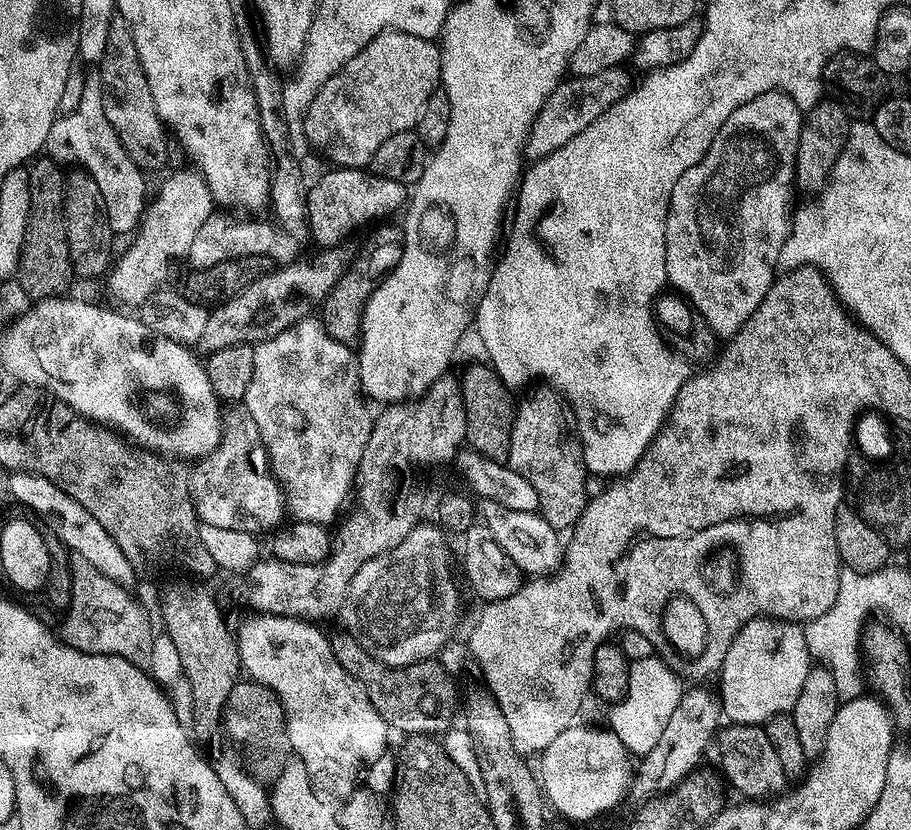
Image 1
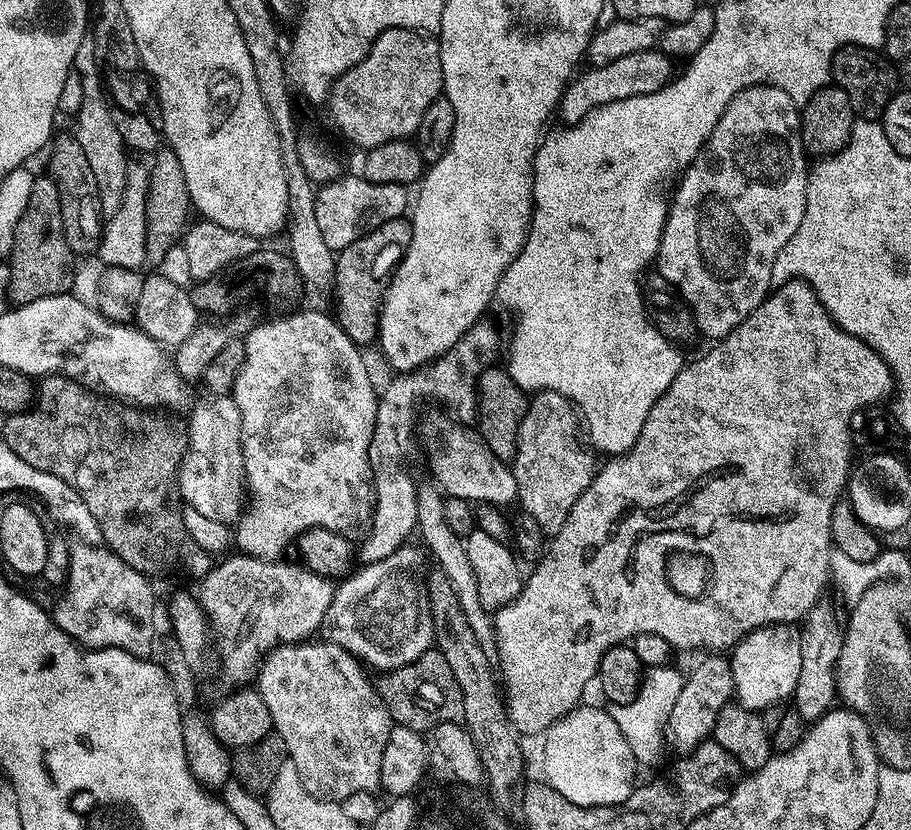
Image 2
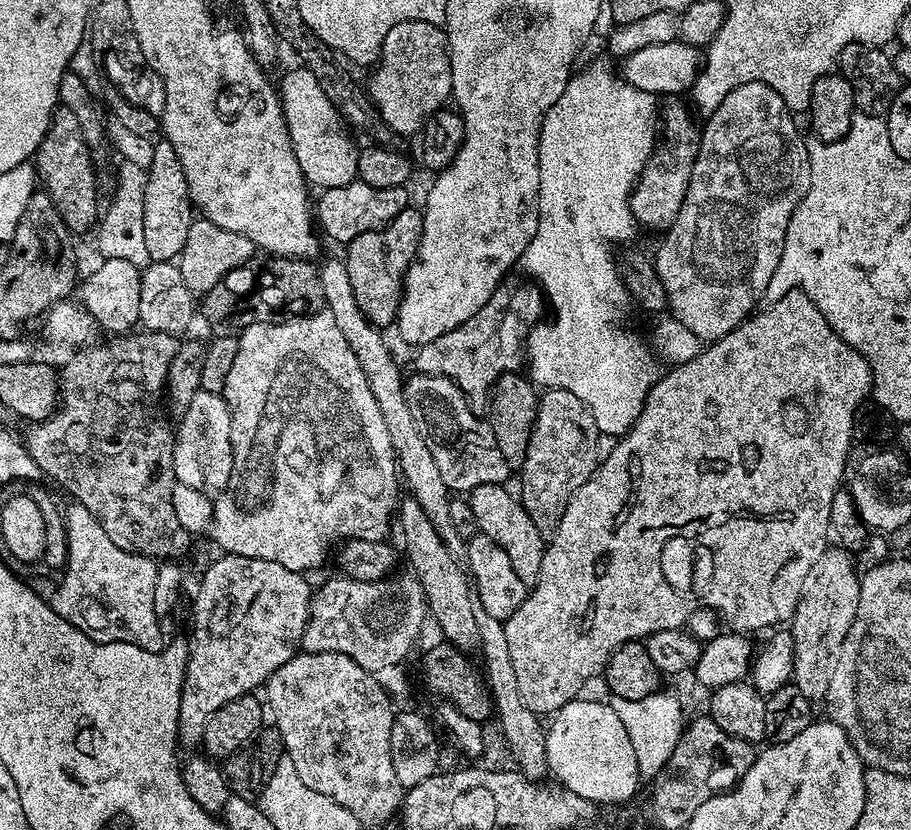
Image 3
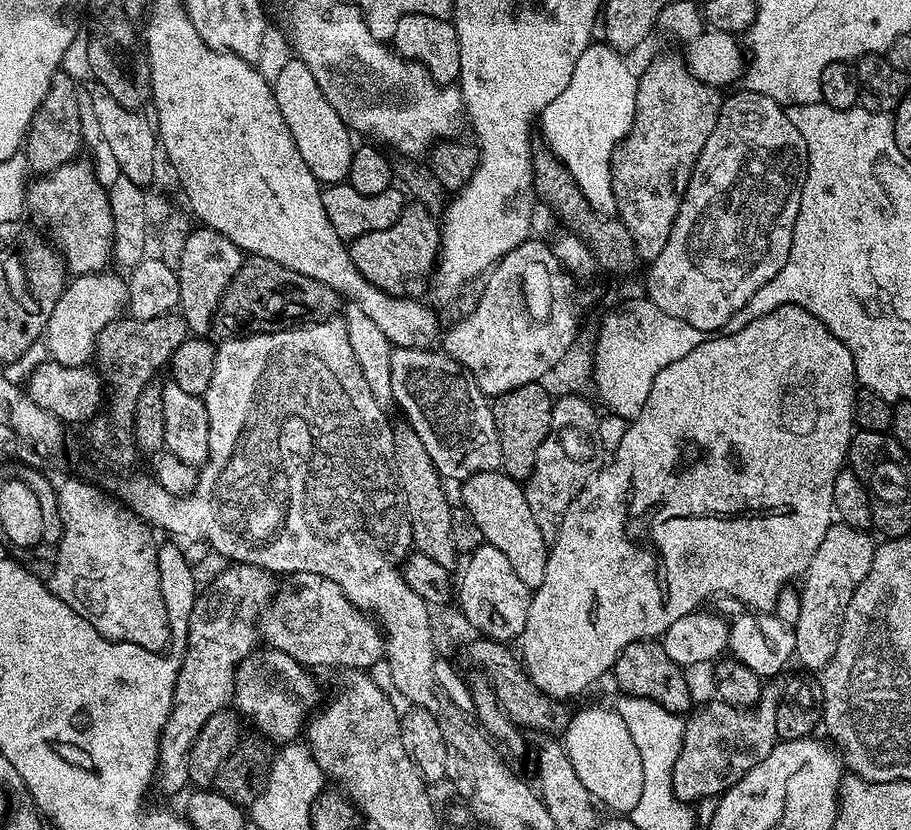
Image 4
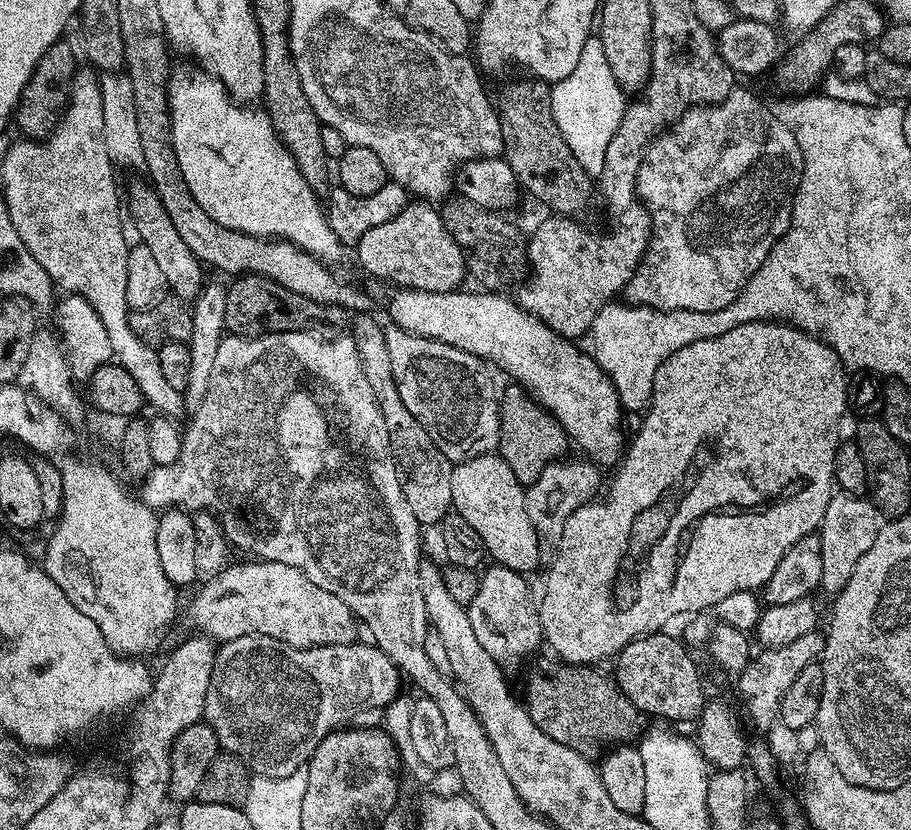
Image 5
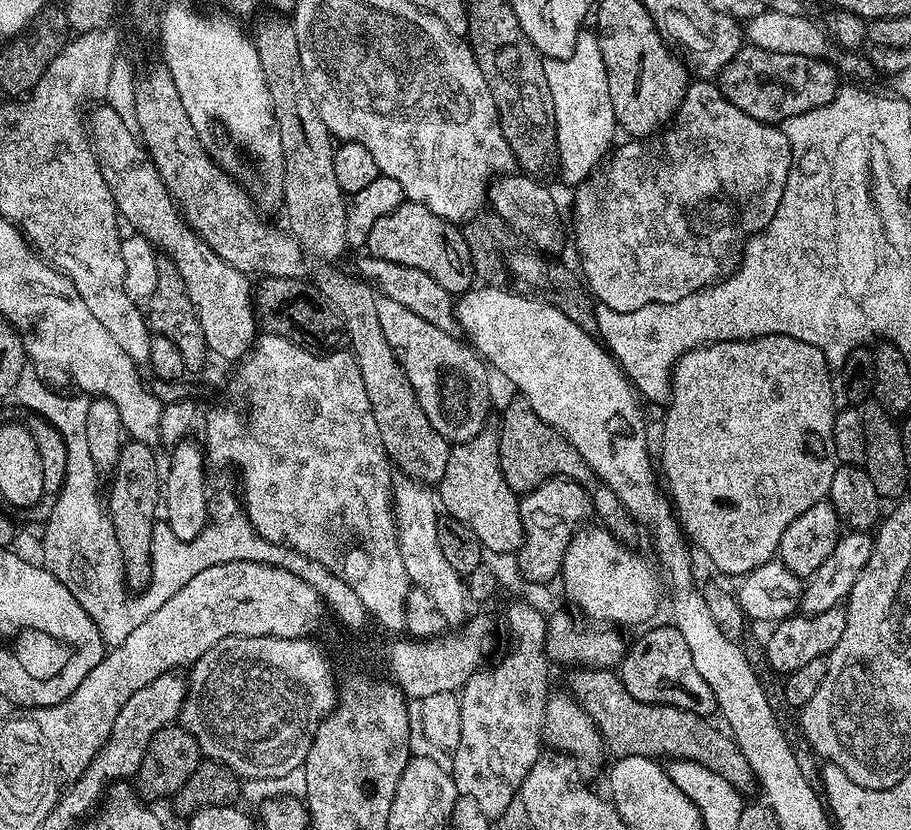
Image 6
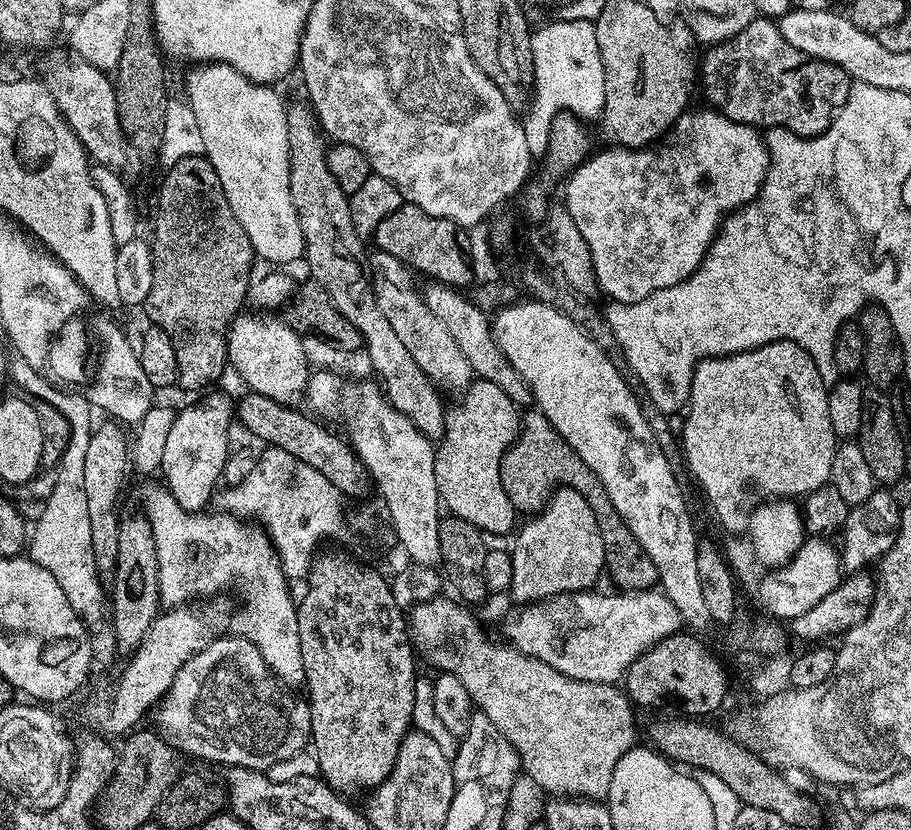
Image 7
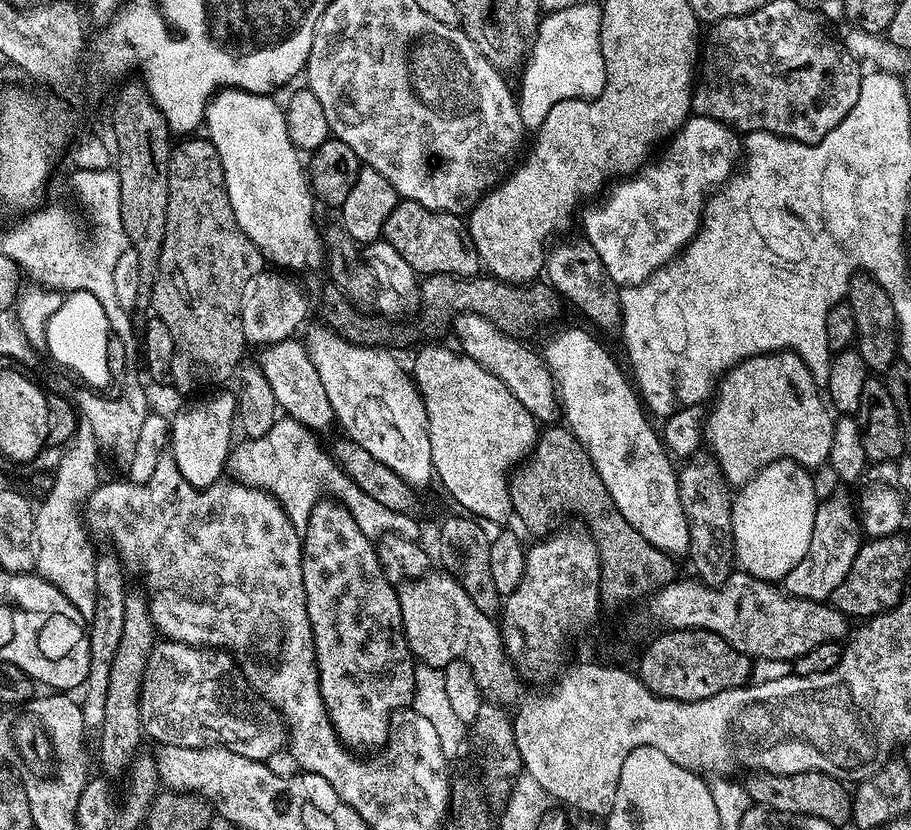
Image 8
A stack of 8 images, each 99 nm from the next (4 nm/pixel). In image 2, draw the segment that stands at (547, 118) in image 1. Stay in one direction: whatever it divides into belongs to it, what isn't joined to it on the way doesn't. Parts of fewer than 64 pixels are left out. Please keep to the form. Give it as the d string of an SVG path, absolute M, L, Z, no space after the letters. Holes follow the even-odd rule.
M653 50L618 58L614 62L610 62L610 66L589 67L588 72L582 73L583 71L581 71L579 75L569 80L560 96L558 116L565 120L563 122L565 125L571 126L582 122L582 118L586 118L591 112L610 102L622 102L626 98L654 94L654 90L658 90L672 79L674 75L672 64L673 61L663 52Z

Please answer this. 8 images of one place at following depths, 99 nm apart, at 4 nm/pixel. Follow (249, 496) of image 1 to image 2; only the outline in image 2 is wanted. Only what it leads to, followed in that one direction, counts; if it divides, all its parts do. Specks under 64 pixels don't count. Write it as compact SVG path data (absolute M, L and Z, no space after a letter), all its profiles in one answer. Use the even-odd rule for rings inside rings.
M231 395L209 401L191 413L192 425L186 431L186 451L180 464L180 494L185 505L198 510L202 518L232 526L246 512L242 414Z

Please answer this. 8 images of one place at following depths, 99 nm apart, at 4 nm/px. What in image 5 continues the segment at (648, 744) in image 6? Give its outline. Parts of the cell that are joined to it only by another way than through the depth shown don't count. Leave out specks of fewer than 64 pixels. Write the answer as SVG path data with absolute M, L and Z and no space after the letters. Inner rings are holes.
M559 658L551 659L538 661L529 670L528 677L524 680L522 703L527 708L534 726L538 726L538 730L550 734L554 742L562 742L562 746L570 746L576 752L581 752L589 758L595 757L596 743L599 740L605 740L608 746L624 746L641 735L642 713L632 705L630 698L626 698L626 694L622 694L622 690L609 673L607 676L604 672L596 672L600 670L592 666L565 664Z

